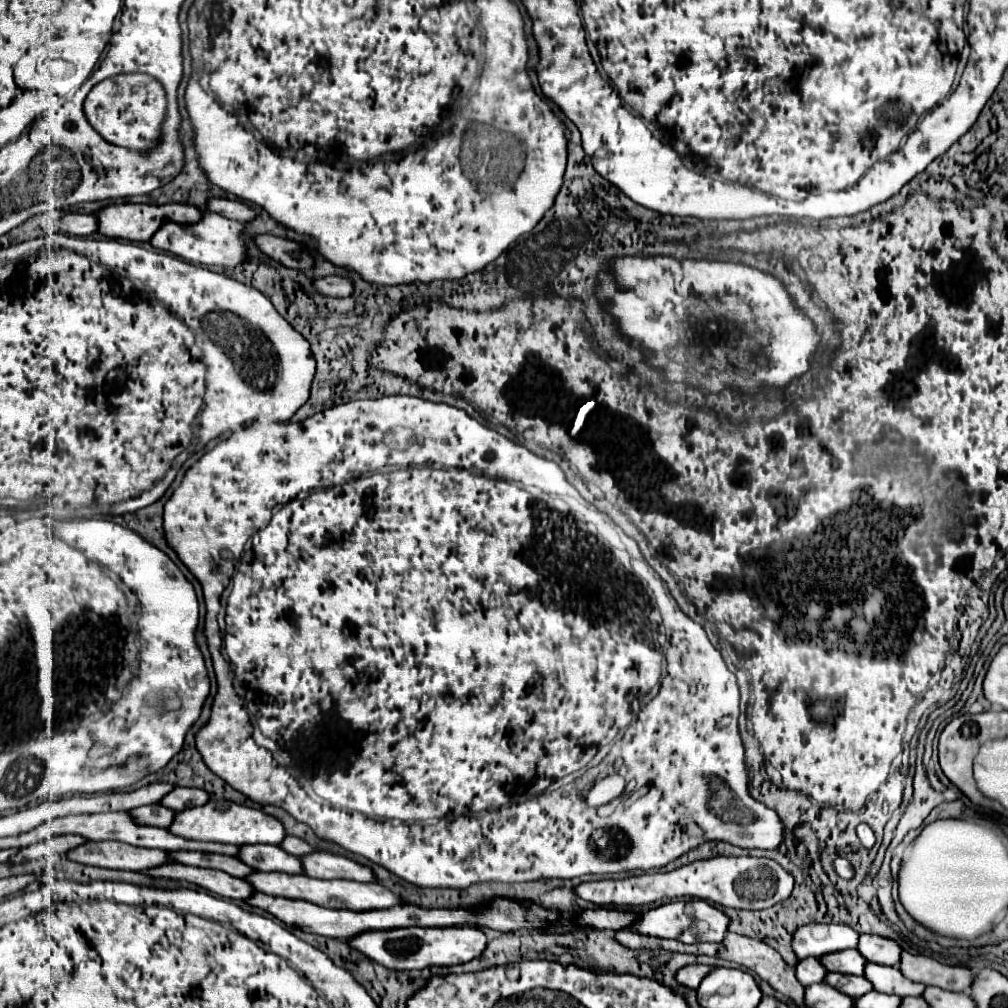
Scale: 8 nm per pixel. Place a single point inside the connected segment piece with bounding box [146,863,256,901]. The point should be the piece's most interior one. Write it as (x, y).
(226, 886)

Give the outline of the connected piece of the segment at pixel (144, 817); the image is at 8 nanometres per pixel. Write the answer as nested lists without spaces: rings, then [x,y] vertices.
[[[162,803],[146,805],[146,807],[136,807],[130,813],[132,813],[132,817],[138,823],[144,823],[144,825],[170,827],[170,821],[174,821],[174,813],[168,807],[162,807]]]

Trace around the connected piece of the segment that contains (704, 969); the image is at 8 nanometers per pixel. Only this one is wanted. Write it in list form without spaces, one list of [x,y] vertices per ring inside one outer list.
[[[688,965],[688,967],[682,967],[682,971],[678,971],[678,983],[696,989],[698,983],[702,983],[706,973],[712,971],[712,969],[716,969],[716,967],[708,967],[708,965]]]

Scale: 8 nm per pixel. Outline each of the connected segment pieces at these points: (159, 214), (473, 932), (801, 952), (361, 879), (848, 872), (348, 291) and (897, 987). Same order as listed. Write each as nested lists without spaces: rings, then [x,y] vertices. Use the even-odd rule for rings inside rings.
[[[122,203],[122,205],[110,205],[96,213],[100,223],[100,233],[108,235],[112,239],[130,239],[130,241],[148,241],[162,223],[198,223],[198,219],[204,215],[202,209],[190,203],[170,203],[170,205],[144,205],[144,203]]]
[[[402,927],[392,931],[366,931],[356,939],[350,939],[350,945],[364,953],[366,957],[374,959],[376,963],[396,969],[396,971],[410,971],[410,969],[426,969],[432,965],[450,967],[460,965],[466,961],[476,959],[486,949],[486,933],[478,927]]]
[[[812,923],[812,925],[800,927],[794,933],[792,949],[796,951],[798,959],[822,957],[826,953],[858,947],[858,935],[860,933],[856,933],[848,925],[840,925],[840,923],[834,923],[834,925]]]
[[[316,851],[302,857],[304,873],[316,879],[358,879],[358,883],[374,883],[376,875],[368,865],[360,865],[348,857],[328,851]]]
[[[838,857],[838,859],[834,861],[834,869],[836,869],[836,873],[838,873],[842,879],[852,879],[852,877],[854,877],[854,869],[852,869],[852,865],[850,865],[848,859]]]
[[[320,277],[314,281],[314,285],[328,297],[350,297],[354,293],[354,283],[350,277]]]
[[[868,963],[864,977],[868,981],[872,981],[876,991],[892,993],[898,997],[908,997],[908,995],[920,997],[922,991],[926,989],[926,985],[922,985],[922,983],[914,983],[914,981],[906,979],[902,975],[902,971],[898,971],[898,967],[878,967],[878,963]]]

